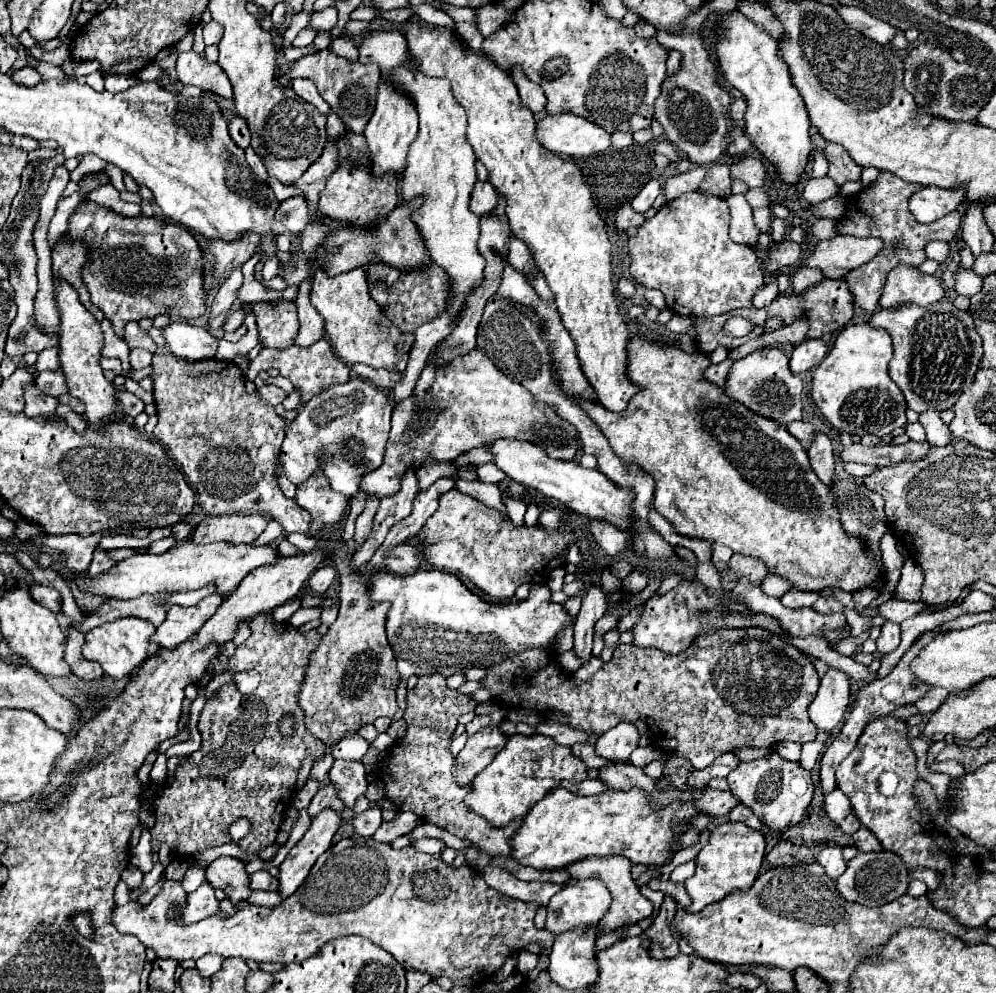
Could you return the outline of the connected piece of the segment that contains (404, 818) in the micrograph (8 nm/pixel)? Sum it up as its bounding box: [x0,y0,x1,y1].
[372,812,420,842]

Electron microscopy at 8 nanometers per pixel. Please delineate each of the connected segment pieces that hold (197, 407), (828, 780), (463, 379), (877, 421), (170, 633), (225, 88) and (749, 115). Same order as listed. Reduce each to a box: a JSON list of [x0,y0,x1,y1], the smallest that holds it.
[[150,352,310,532],[820,632,938,792],[360,348,580,498],[812,324,906,436],[152,593,223,650],[176,50,232,98],[716,12,812,184]]

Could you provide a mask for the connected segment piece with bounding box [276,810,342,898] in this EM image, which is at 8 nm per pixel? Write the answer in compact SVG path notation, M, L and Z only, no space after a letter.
M324 810L312 820L304 838L288 852L286 860L278 866L280 872L276 878L280 882L278 894L282 898L288 898L292 892L296 892L302 886L316 858L330 848L332 836L336 834L340 822L342 822L340 816L332 810Z

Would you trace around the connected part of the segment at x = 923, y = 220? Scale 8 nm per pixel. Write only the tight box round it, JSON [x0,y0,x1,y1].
[910,186,966,224]

